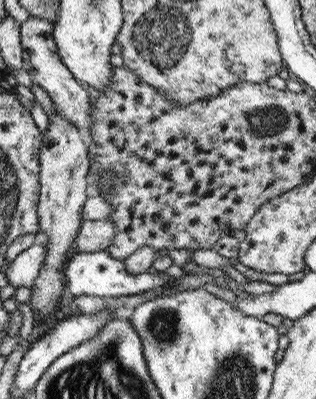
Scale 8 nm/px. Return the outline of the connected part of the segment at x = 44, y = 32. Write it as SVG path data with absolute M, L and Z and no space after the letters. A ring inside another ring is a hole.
M28 17L19 27L20 49L21 49L21 69L30 76L32 83L41 86L48 94L54 108L67 121L70 121L76 128L88 128L90 132L91 120L89 117L90 101L86 89L82 84L76 82L70 74L70 70L58 60L57 48L52 40L53 20L49 18Z

